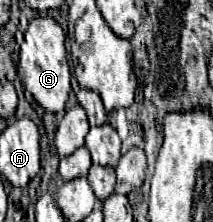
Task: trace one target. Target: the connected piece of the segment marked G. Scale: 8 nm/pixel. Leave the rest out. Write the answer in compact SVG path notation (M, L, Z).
M36 17L28 31L24 33L24 43L20 47L20 73L24 79L26 89L32 93L32 97L50 113L64 111L64 105L68 101L68 95L72 91L70 87L70 65L66 57L64 47L64 31L52 17Z

